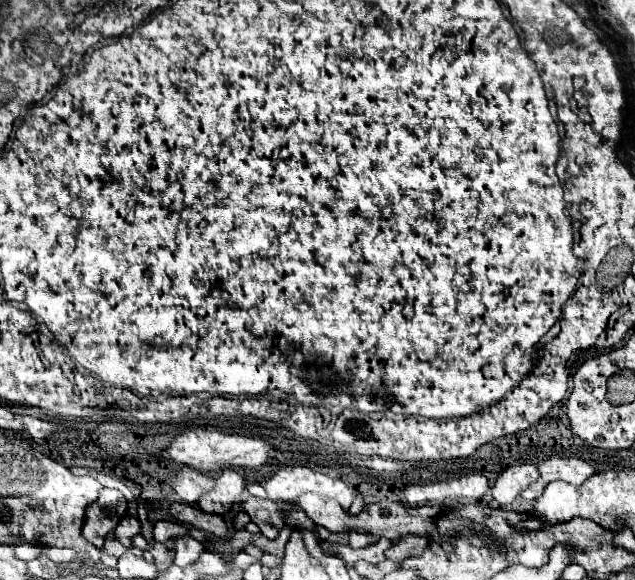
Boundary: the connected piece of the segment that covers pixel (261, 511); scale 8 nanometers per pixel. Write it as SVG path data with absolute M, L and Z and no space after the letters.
M249 497L245 501L245 513L251 517L253 523L259 525L261 533L267 539L275 539L283 527L283 505L281 503L273 503L269 499L257 499L257 497Z

